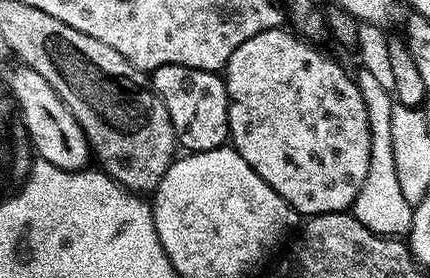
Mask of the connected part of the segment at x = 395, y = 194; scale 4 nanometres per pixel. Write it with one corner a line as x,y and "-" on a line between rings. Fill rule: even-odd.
366,68
360,72
361,79
371,88
368,100
372,123
372,154
368,162
368,180
360,186
360,196
354,199
354,217
368,230
381,236
401,237
412,226
412,206
400,190
400,178
396,178
396,158
392,155
392,110
396,107
391,93
380,86
380,81

